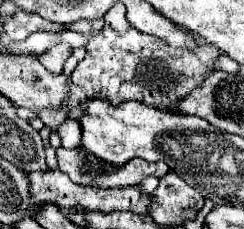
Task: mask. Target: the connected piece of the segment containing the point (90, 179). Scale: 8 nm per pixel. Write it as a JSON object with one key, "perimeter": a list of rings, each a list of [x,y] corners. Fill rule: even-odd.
{"perimeter":[[[59,148],[57,150],[57,162],[59,162],[59,170],[63,174],[67,174],[73,182],[81,184],[81,186],[93,186],[93,188],[125,188],[125,186],[135,186],[139,184],[143,178],[147,176],[165,176],[169,172],[169,166],[163,162],[147,162],[141,158],[133,158],[123,166],[115,166],[115,164],[107,164],[105,160],[99,160],[97,156],[91,156],[85,148],[77,148],[77,150],[67,150],[67,148]]]}

